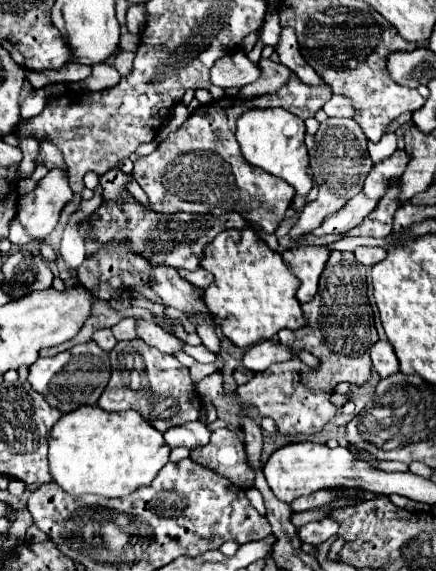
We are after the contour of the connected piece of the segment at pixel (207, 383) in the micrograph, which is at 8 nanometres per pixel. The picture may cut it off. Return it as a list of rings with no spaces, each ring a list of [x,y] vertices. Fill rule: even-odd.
[[[208,375],[208,377],[204,377],[202,381],[198,381],[198,383],[194,383],[194,389],[196,389],[196,393],[202,398],[208,398],[208,400],[214,401],[216,397],[224,397],[224,391],[218,387],[220,385],[220,375]]]

